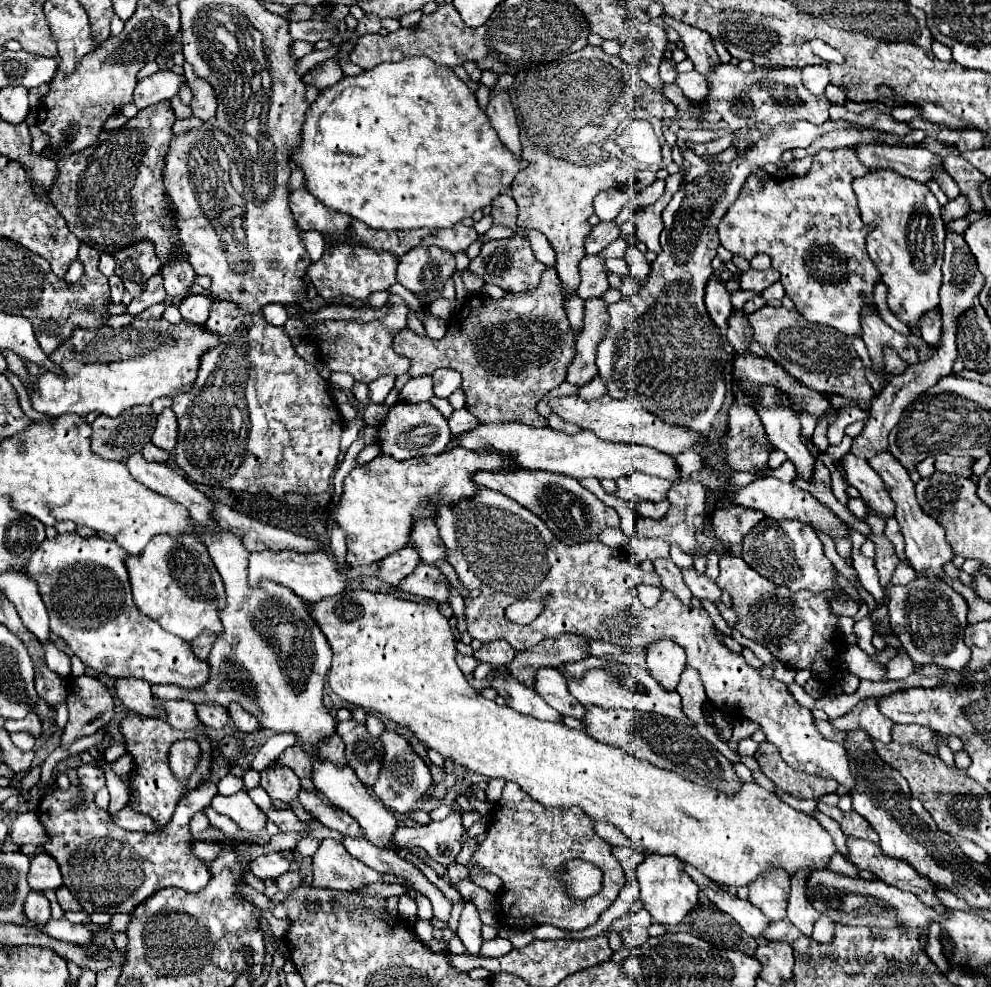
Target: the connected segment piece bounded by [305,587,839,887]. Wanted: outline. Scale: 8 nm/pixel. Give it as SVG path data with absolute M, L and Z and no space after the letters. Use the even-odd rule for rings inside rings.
M345 587L339 597L325 597L317 603L305 603L305 607L307 613L315 617L315 623L333 649L327 681L339 697L409 729L425 747L441 753L445 759L453 759L453 763L469 771L519 783L525 793L547 807L577 805L591 819L613 823L647 853L675 855L697 867L711 881L727 887L745 887L755 881L755 877L775 867L785 869L789 875L795 875L797 871L813 873L817 869L827 869L831 857L839 853L831 835L815 817L795 811L777 795L755 783L745 783L735 797L729 797L715 789L695 785L647 761L639 761L619 747L587 737L583 731L569 729L563 723L539 721L521 715L507 705L485 699L459 671L455 661L457 637L449 627L449 619L433 605Z

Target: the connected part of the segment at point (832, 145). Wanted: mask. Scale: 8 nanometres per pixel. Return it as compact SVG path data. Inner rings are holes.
M855 129L851 131L837 131L837 133L829 133L829 135L823 135L821 139L813 141L809 145L809 149L793 149L793 159L803 159L803 157L809 157L809 155L817 155L821 149L839 149L839 147L851 147L851 145L859 145L859 143L883 143L881 135L871 135L869 133L859 133Z

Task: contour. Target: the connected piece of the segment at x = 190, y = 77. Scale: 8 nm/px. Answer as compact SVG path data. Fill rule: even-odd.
M189 63L183 65L185 67L185 77L189 81L189 87L195 95L195 101L191 103L193 115L207 121L211 117L215 117L215 109L217 109L217 101L215 101L215 89L211 89L211 85L199 77L193 75L193 69Z

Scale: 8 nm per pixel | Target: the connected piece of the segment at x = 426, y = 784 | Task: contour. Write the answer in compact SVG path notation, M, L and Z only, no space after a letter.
M385 731L381 735L383 741L383 767L379 771L377 783L375 783L375 795L381 799L381 803L397 813L407 813L417 807L433 787L433 777L429 773L429 767L423 763L423 759L411 749L411 745L397 733Z

